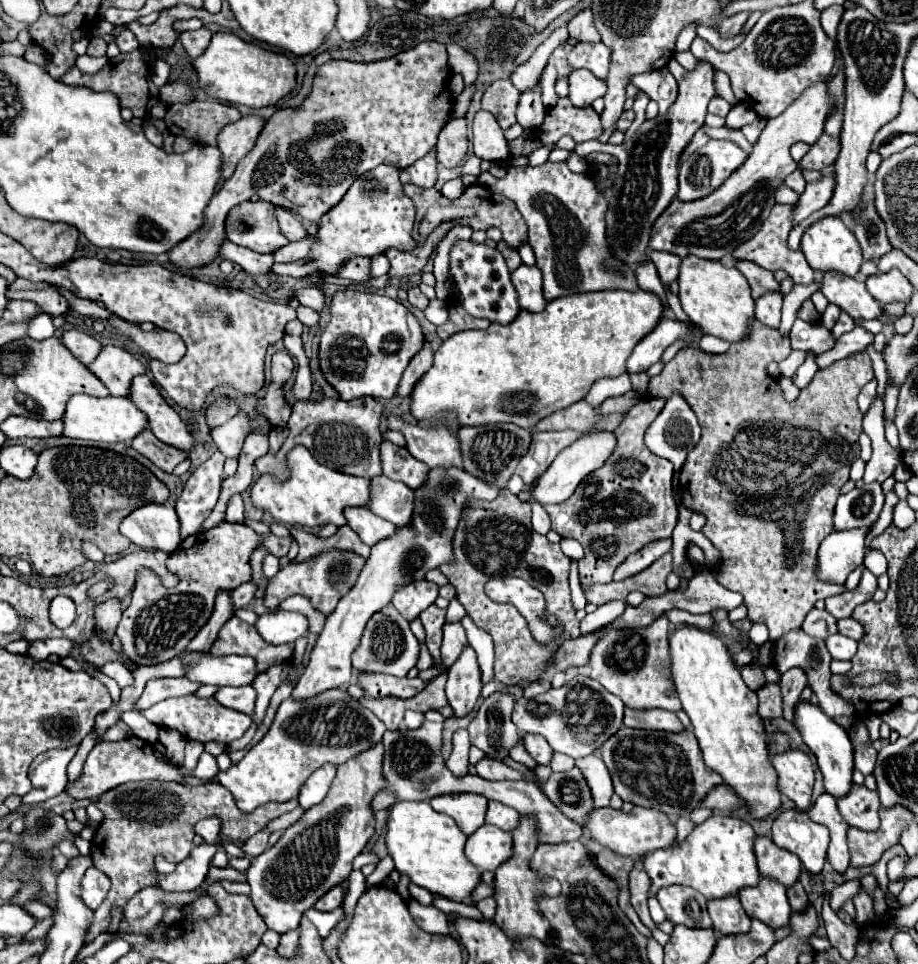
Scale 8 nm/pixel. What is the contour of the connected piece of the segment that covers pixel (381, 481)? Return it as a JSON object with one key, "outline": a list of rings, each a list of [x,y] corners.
{"outline":[[[385,474],[373,476],[369,484],[369,504],[367,508],[377,516],[403,526],[411,522],[413,514],[413,490],[397,480],[387,478]]]}

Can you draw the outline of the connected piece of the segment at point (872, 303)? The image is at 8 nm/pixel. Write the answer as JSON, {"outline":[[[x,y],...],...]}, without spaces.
{"outline":[[[837,272],[823,274],[821,292],[831,304],[837,304],[843,312],[853,316],[855,320],[875,320],[881,316],[883,308],[873,296],[867,292],[865,284],[851,276],[841,276]]]}

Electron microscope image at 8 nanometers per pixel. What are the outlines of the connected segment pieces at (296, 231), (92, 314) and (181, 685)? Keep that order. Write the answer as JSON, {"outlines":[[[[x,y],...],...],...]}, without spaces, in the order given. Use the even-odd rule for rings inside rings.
{"outlines":[[[[275,206],[275,214],[277,214],[279,228],[281,228],[281,232],[287,236],[289,242],[295,242],[295,240],[301,240],[301,238],[307,236],[305,228],[301,226],[301,222],[299,222],[291,212],[287,212],[285,208]]],[[[59,288],[59,292],[63,292],[61,296],[65,296],[65,300],[69,300],[71,310],[75,310],[77,314],[89,316],[89,318],[93,318],[93,320],[105,320],[105,318],[111,316],[108,310],[105,310],[103,306],[99,306],[97,302],[93,302],[93,300],[85,300],[85,298],[73,296],[73,292],[69,292],[69,290],[65,290],[65,288]]],[[[153,678],[145,686],[143,696],[137,700],[137,708],[149,708],[165,698],[193,694],[197,688],[199,688],[199,684],[189,682],[185,678]]]]}

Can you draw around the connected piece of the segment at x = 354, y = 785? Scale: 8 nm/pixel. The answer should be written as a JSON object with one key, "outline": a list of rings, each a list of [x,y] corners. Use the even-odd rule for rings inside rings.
{"outline":[[[377,742],[373,748],[361,752],[361,756],[353,756],[353,760],[341,764],[325,800],[305,810],[301,820],[289,826],[279,842],[249,866],[247,882],[251,886],[251,900],[271,930],[283,934],[297,928],[301,914],[351,874],[353,858],[375,832],[375,818],[369,804],[385,786],[381,758],[383,744]]]}

